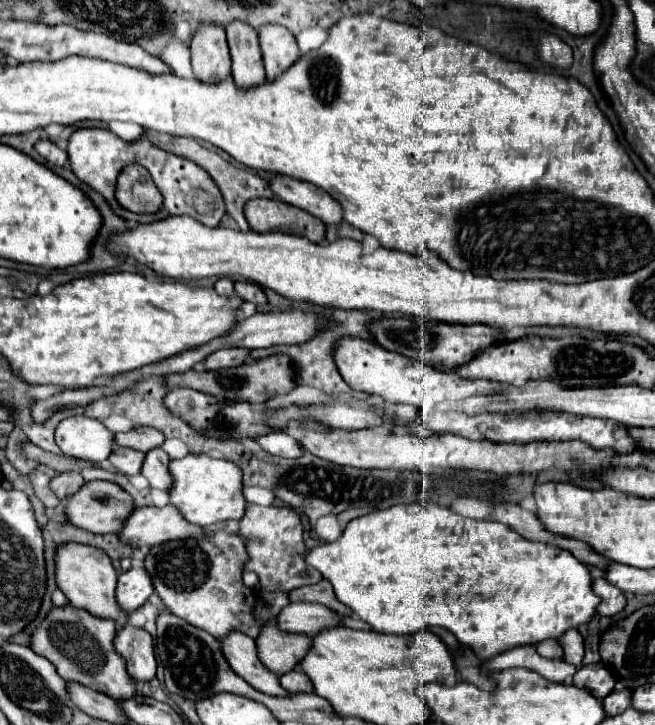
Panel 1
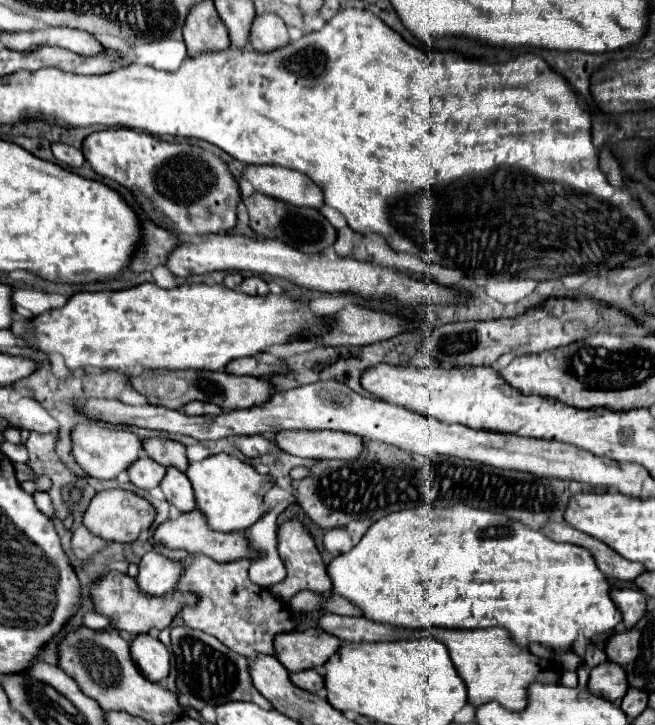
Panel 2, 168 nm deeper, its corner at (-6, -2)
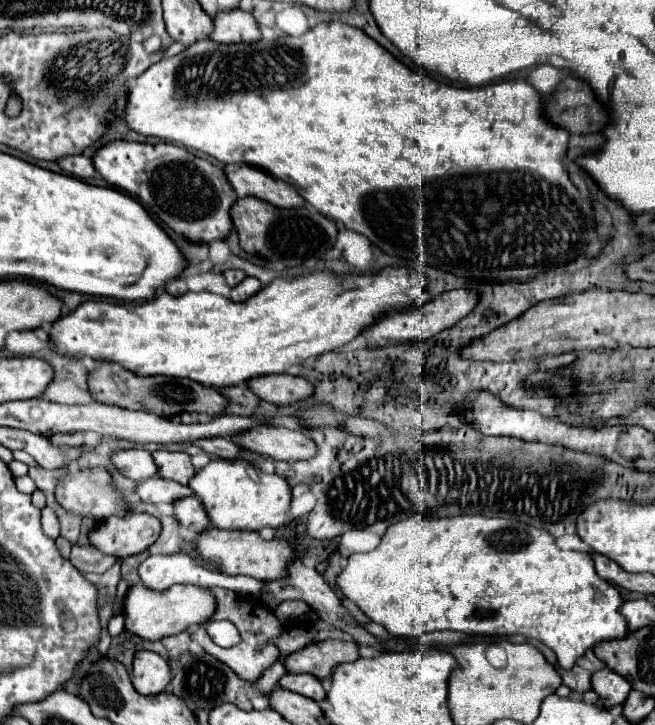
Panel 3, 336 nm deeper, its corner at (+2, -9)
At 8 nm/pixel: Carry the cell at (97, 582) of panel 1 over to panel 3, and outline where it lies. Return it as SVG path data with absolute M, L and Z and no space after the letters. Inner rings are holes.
M133 585L121 599L121 615L125 619L125 631L147 641L159 641L167 635L177 635L193 625L209 619L215 611L215 597L209 589L199 589L193 585L177 585L163 593L151 591L145 585Z

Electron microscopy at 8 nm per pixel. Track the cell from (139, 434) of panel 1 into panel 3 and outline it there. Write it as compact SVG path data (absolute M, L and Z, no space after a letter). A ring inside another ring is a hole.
M155 451L153 459L157 463L157 475L163 479L173 479L181 485L187 485L187 481L195 475L195 469L189 461L187 453L173 453L173 451Z

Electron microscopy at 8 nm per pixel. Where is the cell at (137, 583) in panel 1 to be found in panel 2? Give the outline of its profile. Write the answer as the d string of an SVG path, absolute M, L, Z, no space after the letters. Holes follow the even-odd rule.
M155 550L147 552L139 564L139 588L151 596L163 596L169 590L177 588L177 582L183 574L183 564L171 560Z

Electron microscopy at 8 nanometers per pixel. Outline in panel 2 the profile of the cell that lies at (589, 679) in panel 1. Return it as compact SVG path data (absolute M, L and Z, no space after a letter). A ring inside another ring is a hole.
M603 662L591 670L587 690L595 696L605 696L605 700L619 700L625 696L627 688L627 674L617 664Z

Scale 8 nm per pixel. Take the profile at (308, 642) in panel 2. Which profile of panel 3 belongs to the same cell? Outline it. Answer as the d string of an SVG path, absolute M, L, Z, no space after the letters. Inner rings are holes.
M319 641L303 647L285 657L285 667L289 673L309 673L317 679L331 675L337 663L355 661L359 657L355 641Z

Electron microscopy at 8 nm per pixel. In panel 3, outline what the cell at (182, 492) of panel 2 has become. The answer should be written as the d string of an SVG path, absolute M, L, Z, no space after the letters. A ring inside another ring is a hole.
M189 495L185 499L177 499L177 503L173 503L173 511L175 511L179 525L183 525L187 531L201 533L203 529L209 527L207 513L195 495Z

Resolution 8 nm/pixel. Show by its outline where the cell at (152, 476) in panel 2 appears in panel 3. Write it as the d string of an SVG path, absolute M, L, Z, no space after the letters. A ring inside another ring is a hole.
M153 477L153 479L145 479L145 483L137 483L135 493L139 495L141 501L147 503L173 503L179 497L193 495L189 487L183 487L179 483L161 477Z

